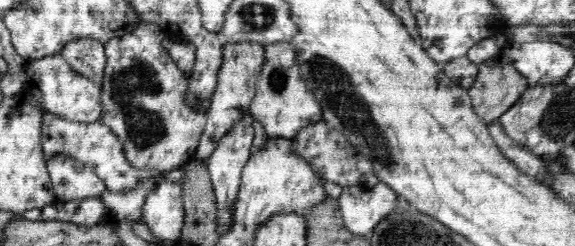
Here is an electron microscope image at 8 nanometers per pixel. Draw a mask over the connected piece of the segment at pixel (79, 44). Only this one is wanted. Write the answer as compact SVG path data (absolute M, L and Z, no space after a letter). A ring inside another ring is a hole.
M87 37L72 38L65 43L60 54L76 73L99 85L102 83L106 69L106 52L102 41Z

